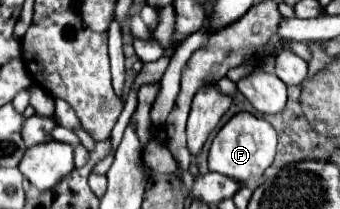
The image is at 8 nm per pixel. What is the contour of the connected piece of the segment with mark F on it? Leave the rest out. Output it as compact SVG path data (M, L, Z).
M246 111L236 113L212 139L212 145L208 151L208 169L228 175L240 183L248 181L250 177L260 177L274 161L276 141L278 141L278 135L266 119L260 119Z

